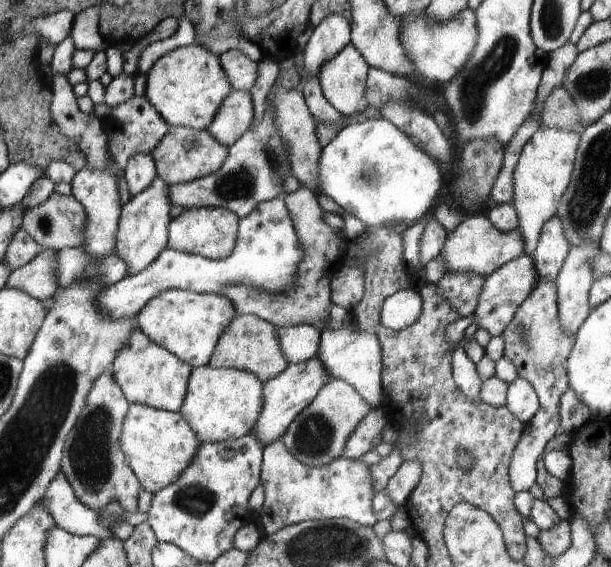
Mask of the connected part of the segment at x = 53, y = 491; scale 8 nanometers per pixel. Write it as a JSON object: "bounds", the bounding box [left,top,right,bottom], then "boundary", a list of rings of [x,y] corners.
{"bounds":[36,467,116,540],"boundary":[[[62,467],[48,485],[44,497],[36,505],[46,509],[46,513],[50,513],[55,525],[72,535],[78,535],[78,537],[88,535],[100,540],[116,537],[112,529],[106,529],[100,523],[100,517],[96,511],[92,511],[88,505],[78,501],[72,485],[66,478],[66,473],[62,473]]]}

